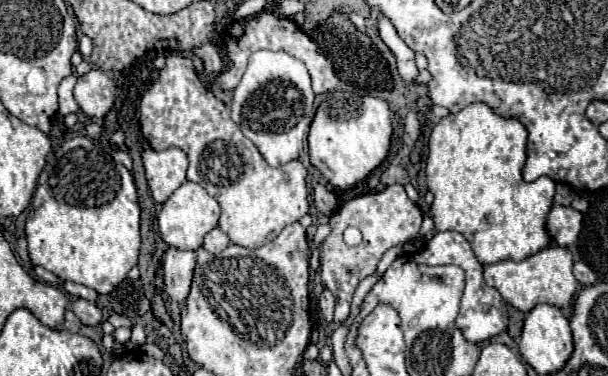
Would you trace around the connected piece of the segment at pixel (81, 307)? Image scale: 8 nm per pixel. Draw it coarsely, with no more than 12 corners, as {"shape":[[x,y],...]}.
{"shape":[[76,299],[72,311],[82,325],[102,323],[102,311],[86,299]]}

